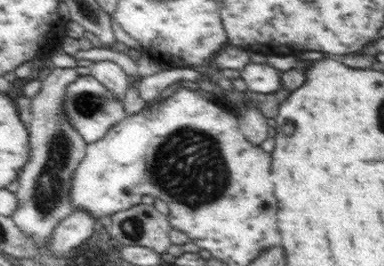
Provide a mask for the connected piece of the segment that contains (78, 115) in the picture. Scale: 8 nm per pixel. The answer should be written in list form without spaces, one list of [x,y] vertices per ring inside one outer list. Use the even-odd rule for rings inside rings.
[[[81,75],[75,82],[69,84],[63,97],[62,108],[73,128],[87,144],[101,140],[113,125],[127,116],[123,109],[123,100],[115,98],[102,82],[91,75]]]

